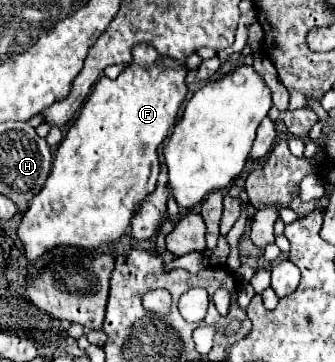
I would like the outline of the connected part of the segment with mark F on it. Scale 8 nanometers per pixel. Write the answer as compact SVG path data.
M138 44L134 50L134 60L116 78L100 78L78 116L68 126L64 140L56 148L56 158L52 162L50 176L44 188L30 200L28 210L22 216L18 228L18 240L24 246L24 256L28 262L36 264L46 252L56 246L74 246L86 252L100 248L102 244L116 242L130 226L132 216L138 212L140 204L148 194L154 192L158 180L158 144L168 136L170 126L176 124L180 104L186 96L186 68L182 62L172 58L160 58L158 52L148 48L148 44Z

